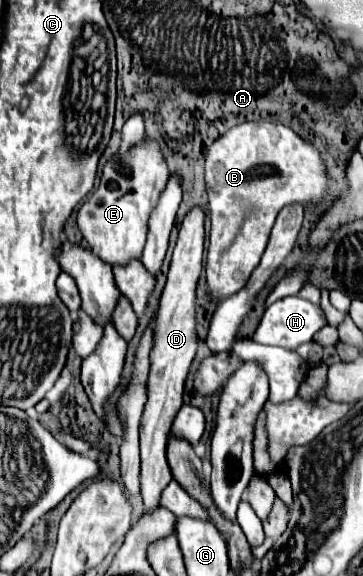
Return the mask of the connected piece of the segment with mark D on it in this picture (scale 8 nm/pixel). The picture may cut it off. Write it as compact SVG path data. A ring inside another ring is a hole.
M193 207L179 227L179 239L173 251L173 261L167 275L167 285L161 295L161 309L157 315L155 347L151 351L151 373L147 381L147 405L143 411L141 435L141 495L147 509L159 505L159 495L173 479L165 449L171 423L183 405L183 383L187 379L191 361L197 351L197 323L195 323L195 287L203 269L203 243L205 243L205 211Z

